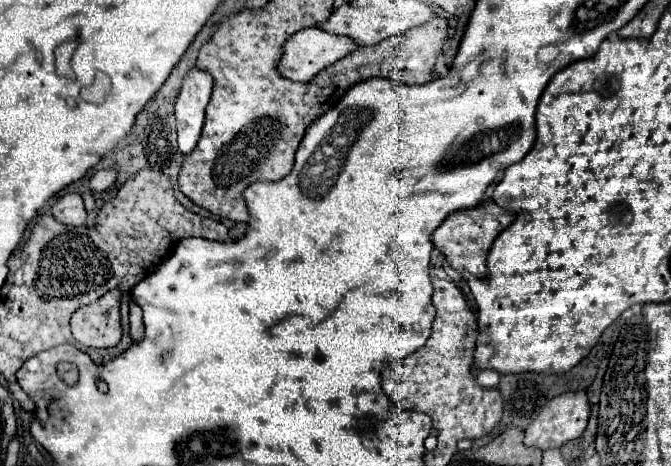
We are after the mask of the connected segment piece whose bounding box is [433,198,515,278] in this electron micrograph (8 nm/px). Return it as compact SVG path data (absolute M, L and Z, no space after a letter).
M485 198L479 206L471 210L459 210L449 214L443 224L433 232L433 244L437 250L441 250L457 272L471 272L479 278L485 278L487 274L487 254L493 244L493 240L511 224L513 210L505 210L495 204L493 198Z

